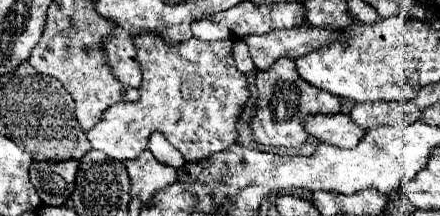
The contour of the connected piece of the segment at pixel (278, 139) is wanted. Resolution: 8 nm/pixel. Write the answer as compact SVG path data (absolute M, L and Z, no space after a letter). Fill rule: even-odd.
M278 59L272 69L256 71L256 91L258 97L254 101L254 111L250 117L250 127L254 139L262 145L284 145L298 147L308 141L308 133L304 129L304 119L308 115L334 115L340 111L340 97L326 93L306 81L302 81L296 73L292 59Z

